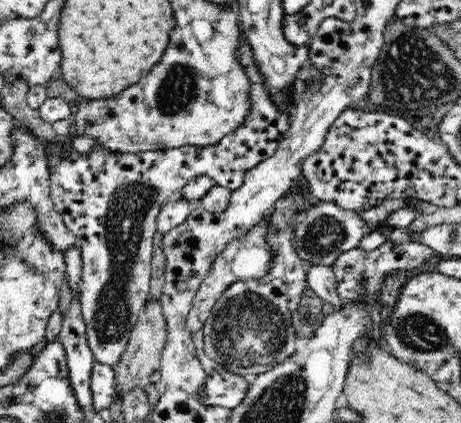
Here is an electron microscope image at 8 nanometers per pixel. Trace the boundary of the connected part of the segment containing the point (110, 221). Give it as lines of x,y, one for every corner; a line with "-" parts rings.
242,37
241,42
238,43
236,50
234,51
234,57
237,59
238,65
243,66
247,78
249,78
249,99
250,99
250,110
249,114
244,117
244,121
241,121
241,127
237,127
233,133
225,135
221,141
215,145
207,145
198,147
197,145
183,145
175,149
168,149
163,151
140,151
137,153
125,153
124,151
105,151
105,150
91,150
90,152
77,152
75,150
67,154
65,158
59,160
57,165
53,168
52,174
50,175
50,192
51,198
54,202
56,211
61,215
64,220
67,229
76,237
77,247
80,249
82,255
82,276
80,277
80,302
81,302
81,313
86,325
86,334
88,337
88,345
90,351
93,353
94,360
99,360
103,364
109,364
114,369
114,365
118,359
125,353
127,349
128,339
130,333
133,331
133,327
139,319
141,311
144,309
145,303
147,303
150,295
150,281
152,274
152,257
153,257
153,246
156,244
155,233
158,231
156,221
161,213
161,209
172,201
173,198
178,195
180,189
193,180
195,177
207,176
210,177
217,185
226,187
231,191
236,190
242,183
246,171
249,171
252,167
255,167
258,163
261,163
264,159
271,157
280,147
282,141
289,132
290,126
292,125
292,114
295,113
298,101
301,99
302,94
305,94
309,88
318,87
324,83
324,71
316,69
311,62
307,62
301,71
297,73
295,81
293,81
293,87
289,89
289,100
294,105
292,113
286,113
286,111
280,111
276,104
271,102
272,96
264,83
262,74
258,71
256,66
255,58
253,57
253,48
249,46
248,42

